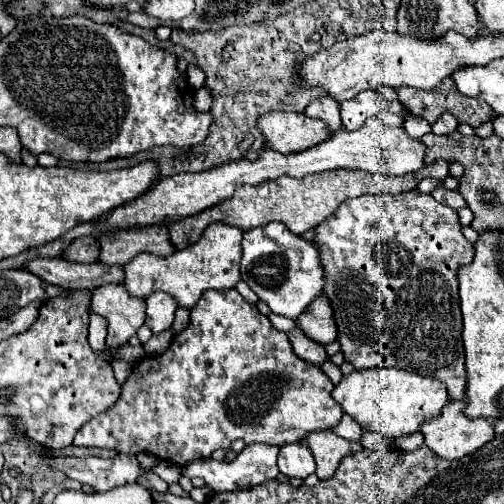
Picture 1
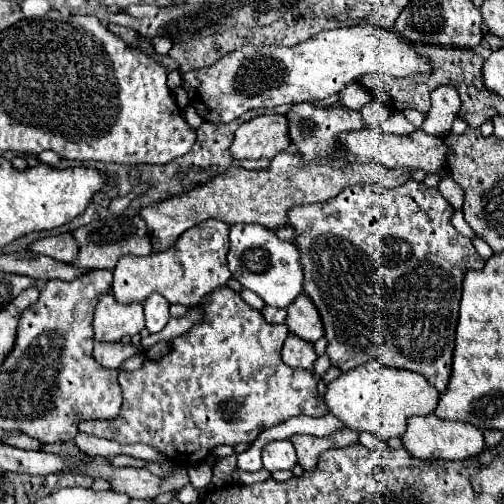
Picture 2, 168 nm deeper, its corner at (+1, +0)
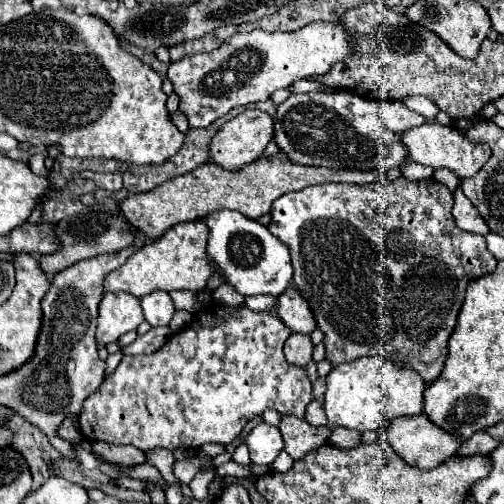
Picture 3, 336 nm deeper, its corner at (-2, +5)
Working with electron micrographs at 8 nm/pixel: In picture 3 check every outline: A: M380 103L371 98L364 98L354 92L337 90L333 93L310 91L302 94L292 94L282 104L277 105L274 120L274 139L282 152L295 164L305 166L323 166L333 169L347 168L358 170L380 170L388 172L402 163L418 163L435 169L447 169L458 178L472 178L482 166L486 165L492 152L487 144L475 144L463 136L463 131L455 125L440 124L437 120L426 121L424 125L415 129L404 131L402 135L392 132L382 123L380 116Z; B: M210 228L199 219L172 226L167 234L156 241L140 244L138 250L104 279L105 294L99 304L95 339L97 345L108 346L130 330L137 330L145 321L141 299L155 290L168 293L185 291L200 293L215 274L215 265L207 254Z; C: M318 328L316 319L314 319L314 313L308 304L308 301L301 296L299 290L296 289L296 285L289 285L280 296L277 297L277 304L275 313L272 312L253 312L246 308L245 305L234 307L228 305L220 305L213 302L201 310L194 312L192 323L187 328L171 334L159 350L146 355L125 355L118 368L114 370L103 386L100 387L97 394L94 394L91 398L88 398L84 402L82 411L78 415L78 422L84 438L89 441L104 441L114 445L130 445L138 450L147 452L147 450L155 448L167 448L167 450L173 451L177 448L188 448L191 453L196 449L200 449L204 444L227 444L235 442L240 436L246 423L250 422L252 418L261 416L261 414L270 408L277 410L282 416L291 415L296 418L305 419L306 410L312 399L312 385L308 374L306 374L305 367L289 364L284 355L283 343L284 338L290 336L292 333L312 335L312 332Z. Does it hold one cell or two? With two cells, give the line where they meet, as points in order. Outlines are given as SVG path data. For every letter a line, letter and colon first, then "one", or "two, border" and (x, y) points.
A: two, border (400, 135), (399, 140), (404, 147), (405, 160)
B: two, border (105, 291), (132, 293), (140, 299)
C: two, border (275, 312), (282, 322), (292, 332)

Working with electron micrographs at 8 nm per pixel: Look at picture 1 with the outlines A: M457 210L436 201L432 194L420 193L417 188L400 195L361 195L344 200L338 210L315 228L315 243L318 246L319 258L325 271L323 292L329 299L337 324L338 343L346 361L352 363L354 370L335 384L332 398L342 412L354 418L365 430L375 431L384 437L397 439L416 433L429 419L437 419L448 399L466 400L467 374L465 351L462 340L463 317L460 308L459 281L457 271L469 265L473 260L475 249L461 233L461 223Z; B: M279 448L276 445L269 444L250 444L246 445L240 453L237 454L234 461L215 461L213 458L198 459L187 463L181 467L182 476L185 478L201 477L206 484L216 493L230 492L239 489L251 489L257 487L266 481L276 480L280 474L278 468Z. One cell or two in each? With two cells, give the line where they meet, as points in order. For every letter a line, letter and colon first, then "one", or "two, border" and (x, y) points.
A: two, border (354, 370), (385, 366), (417, 372), (423, 376), (440, 380), (445, 385), (449, 397)
B: one

